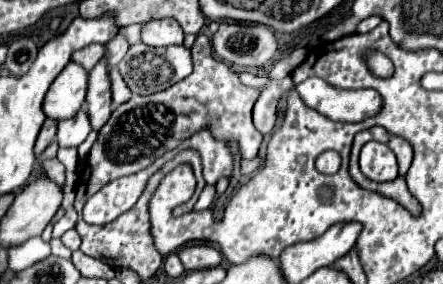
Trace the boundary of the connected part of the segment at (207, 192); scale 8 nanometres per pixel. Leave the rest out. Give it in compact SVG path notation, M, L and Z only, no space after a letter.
M208 184L208 186L202 190L202 194L200 194L200 198L198 198L198 202L196 202L194 210L204 210L204 208L210 208L210 204L212 204L214 196L216 196L216 186Z

